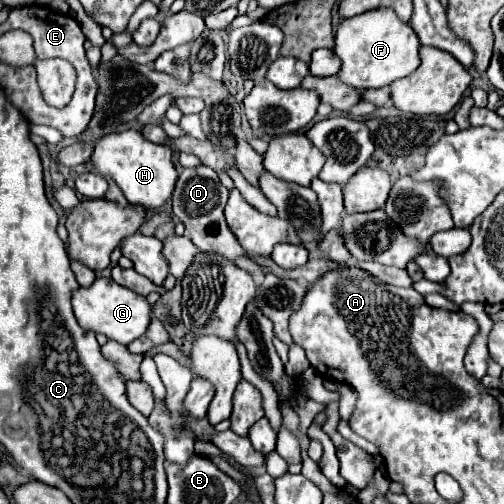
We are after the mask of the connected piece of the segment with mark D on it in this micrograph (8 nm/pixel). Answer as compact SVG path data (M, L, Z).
M208 166L198 168L184 168L178 176L174 198L172 198L172 214L180 218L180 222L186 226L186 232L190 232L192 242L202 252L216 252L226 256L228 260L234 260L236 256L246 256L240 248L236 236L230 232L226 220L224 220L224 206L228 200L228 190L220 184L218 174Z

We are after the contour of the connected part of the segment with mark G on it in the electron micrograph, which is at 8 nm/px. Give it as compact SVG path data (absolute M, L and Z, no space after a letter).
M96 278L88 288L80 286L78 290L74 290L72 308L74 308L78 324L84 330L92 330L96 334L100 332L120 344L130 344L138 336L142 336L152 318L152 308L148 304L148 300L144 296L116 284L112 278Z

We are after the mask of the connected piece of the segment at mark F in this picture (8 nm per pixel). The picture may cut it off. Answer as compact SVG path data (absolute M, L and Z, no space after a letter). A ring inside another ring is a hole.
M376 8L366 14L342 20L334 38L336 38L334 52L342 60L338 78L356 90L388 86L394 80L412 74L420 64L418 58L420 42L414 30L408 24L400 22L390 8Z

